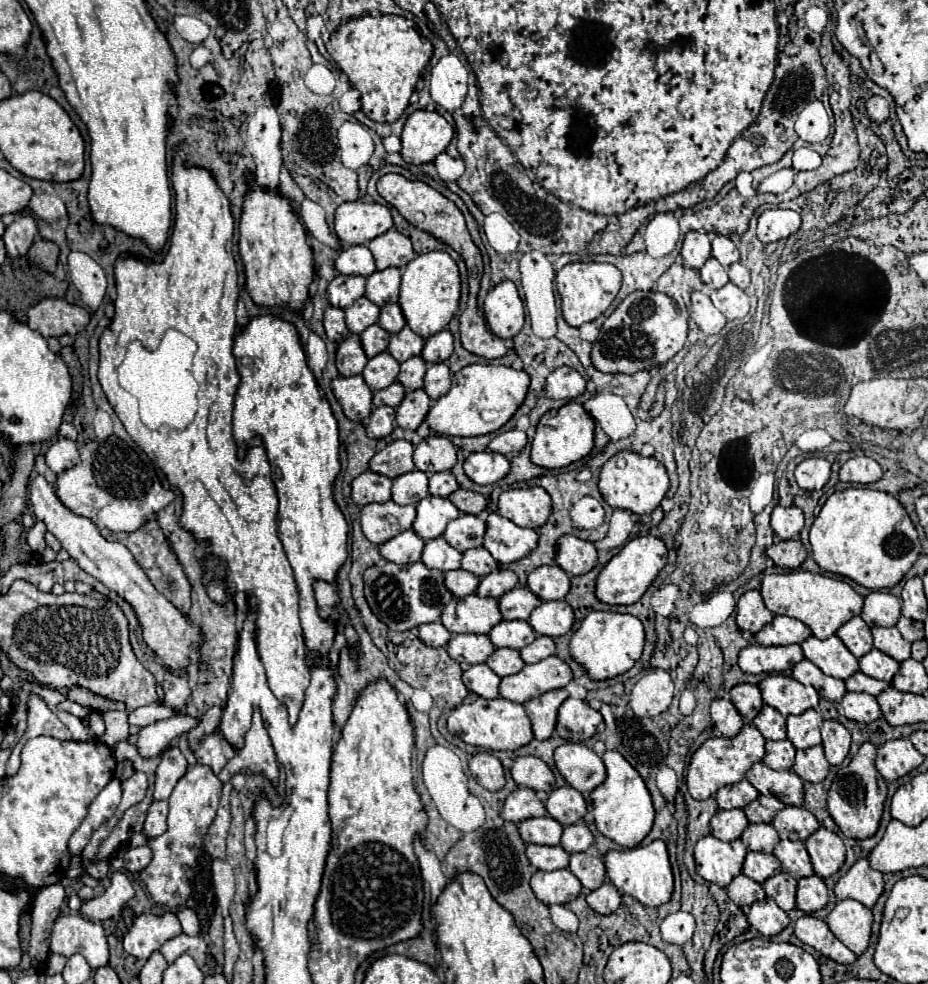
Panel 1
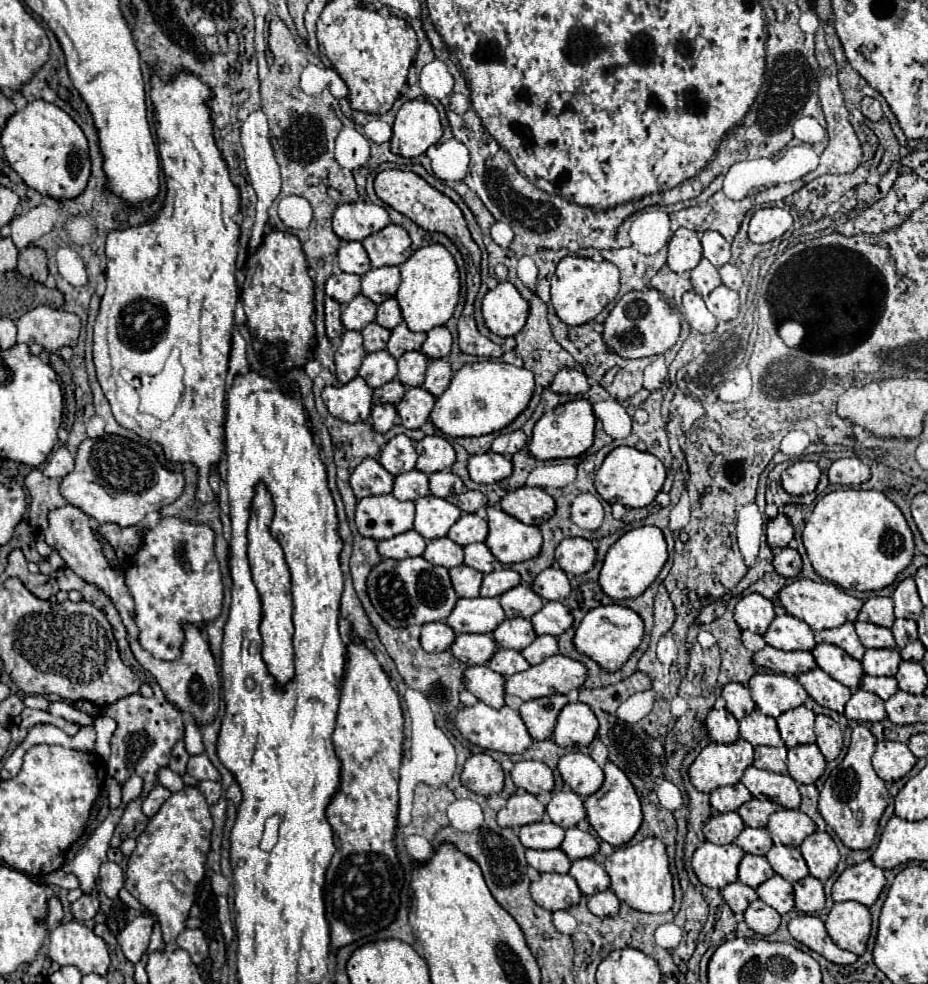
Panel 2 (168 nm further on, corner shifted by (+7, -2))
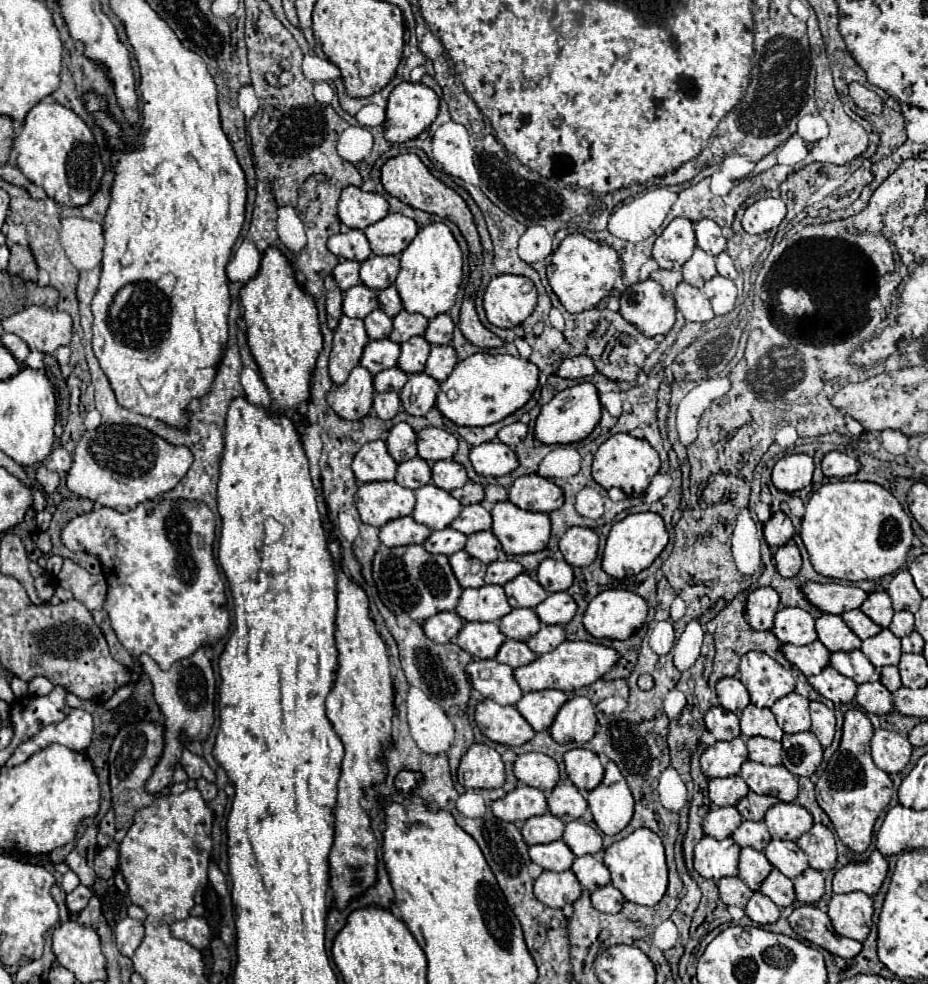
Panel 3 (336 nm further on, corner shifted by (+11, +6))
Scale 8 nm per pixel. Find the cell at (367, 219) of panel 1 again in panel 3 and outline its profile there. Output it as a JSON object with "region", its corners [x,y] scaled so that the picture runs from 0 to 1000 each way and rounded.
{"region":[[[374,190],[367,196],[363,221],[378,233],[393,233],[411,225],[419,216],[419,206],[406,196],[393,196],[385,190]]]}

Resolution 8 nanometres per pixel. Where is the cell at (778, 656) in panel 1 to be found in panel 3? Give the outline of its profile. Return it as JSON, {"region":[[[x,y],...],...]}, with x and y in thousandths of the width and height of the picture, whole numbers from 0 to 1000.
{"region":[[[876,651],[872,655],[842,655],[846,670],[857,676],[865,686],[880,686],[887,678],[893,676],[893,662],[885,651]]]}

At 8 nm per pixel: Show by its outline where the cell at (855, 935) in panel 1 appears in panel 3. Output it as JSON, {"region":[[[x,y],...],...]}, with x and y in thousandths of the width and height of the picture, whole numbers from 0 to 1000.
{"region":[[[928,905],[898,910],[891,930],[902,950],[930,958],[941,940],[941,914]]]}

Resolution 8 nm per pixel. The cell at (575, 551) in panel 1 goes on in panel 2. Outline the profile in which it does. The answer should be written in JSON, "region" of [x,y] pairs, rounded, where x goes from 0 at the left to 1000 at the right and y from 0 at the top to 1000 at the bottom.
{"region":[[[626,546],[609,548],[598,560],[598,570],[609,582],[628,584],[641,574],[641,556],[637,554],[637,550]]]}

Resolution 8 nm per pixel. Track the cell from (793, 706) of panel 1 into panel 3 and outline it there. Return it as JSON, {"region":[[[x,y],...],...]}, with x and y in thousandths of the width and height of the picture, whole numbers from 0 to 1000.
{"region":[[[807,662],[798,668],[794,688],[805,698],[809,714],[816,718],[833,718],[837,710],[855,704],[859,696],[855,680],[846,680],[820,662]]]}

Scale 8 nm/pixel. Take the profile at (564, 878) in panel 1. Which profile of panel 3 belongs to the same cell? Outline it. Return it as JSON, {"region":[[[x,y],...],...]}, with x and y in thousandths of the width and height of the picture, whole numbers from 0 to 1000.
{"region":[[[585,885],[577,893],[574,905],[585,920],[605,924],[607,920],[615,920],[626,910],[626,899],[617,885]]]}

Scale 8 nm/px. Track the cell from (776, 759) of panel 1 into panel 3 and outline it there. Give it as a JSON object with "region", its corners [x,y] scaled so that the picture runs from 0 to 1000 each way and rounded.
{"region":[[[807,749],[805,761],[807,761],[809,773],[822,775],[822,777],[842,777],[844,759],[839,753],[833,753],[827,749]]]}

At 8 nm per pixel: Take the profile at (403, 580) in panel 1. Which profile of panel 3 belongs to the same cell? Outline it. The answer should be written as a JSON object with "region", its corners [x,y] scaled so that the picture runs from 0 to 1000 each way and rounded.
{"region":[[[434,554],[406,560],[402,568],[402,588],[415,617],[426,625],[439,623],[447,631],[458,631],[475,621],[488,621],[499,601],[488,586],[482,566],[462,564],[456,554]]]}

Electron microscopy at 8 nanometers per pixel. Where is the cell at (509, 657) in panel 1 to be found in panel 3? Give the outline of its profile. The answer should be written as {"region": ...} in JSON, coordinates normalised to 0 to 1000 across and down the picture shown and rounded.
{"region":[[[546,649],[533,666],[533,672],[544,674],[553,680],[557,680],[561,676],[570,676],[577,670],[579,670],[579,666],[564,651],[553,651],[553,649]]]}

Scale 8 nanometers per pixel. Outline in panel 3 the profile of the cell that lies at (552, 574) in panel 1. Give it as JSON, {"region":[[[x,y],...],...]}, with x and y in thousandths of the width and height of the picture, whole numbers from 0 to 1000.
{"region":[[[587,568],[579,578],[579,590],[592,603],[611,601],[617,592],[617,576],[609,570]]]}

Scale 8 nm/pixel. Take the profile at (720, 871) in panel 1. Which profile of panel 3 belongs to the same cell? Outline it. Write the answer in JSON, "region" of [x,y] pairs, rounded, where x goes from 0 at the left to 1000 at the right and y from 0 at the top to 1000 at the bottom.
{"region":[[[758,849],[758,853],[749,859],[749,885],[755,891],[768,895],[794,889],[796,863],[798,861],[788,851],[775,855],[764,849]]]}

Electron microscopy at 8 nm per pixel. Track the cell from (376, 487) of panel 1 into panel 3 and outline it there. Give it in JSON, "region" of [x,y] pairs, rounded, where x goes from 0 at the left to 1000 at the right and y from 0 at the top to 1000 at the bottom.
{"region":[[[400,448],[387,456],[378,477],[387,491],[419,489],[426,485],[428,471],[419,462],[415,448]]]}

